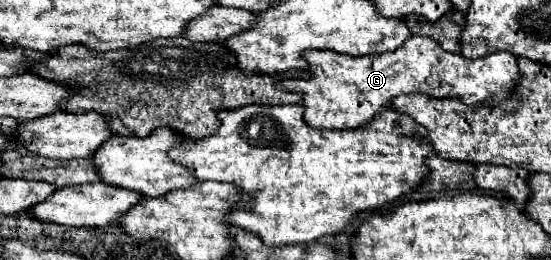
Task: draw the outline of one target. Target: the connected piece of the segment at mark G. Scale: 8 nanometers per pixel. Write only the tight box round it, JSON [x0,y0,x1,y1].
[281,37,521,129]

